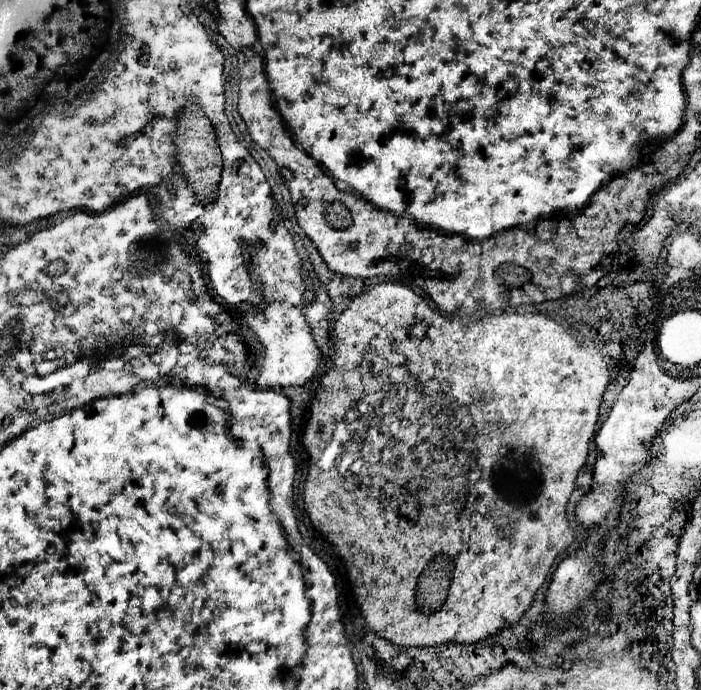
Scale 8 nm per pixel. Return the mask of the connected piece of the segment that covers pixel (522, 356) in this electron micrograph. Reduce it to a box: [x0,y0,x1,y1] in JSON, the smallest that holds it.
[302,280,608,648]

